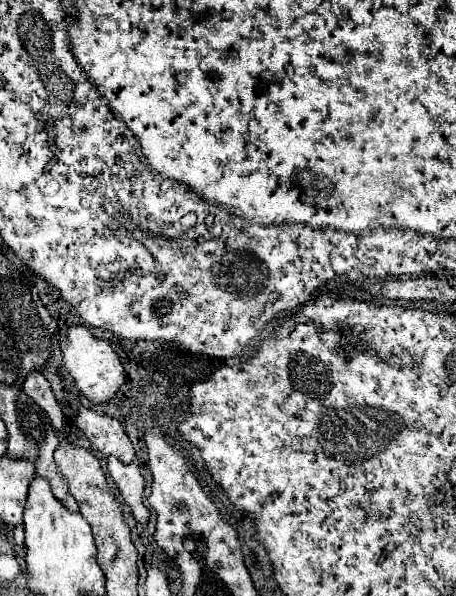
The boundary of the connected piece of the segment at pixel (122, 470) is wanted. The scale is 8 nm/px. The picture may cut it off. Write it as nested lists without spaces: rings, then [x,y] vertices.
[[[109,456],[107,462],[109,474],[115,480],[123,500],[127,506],[131,506],[133,516],[137,518],[139,524],[145,524],[149,518],[149,508],[143,504],[143,490],[145,490],[145,480],[141,476],[141,468],[137,462],[123,464],[115,456]]]

